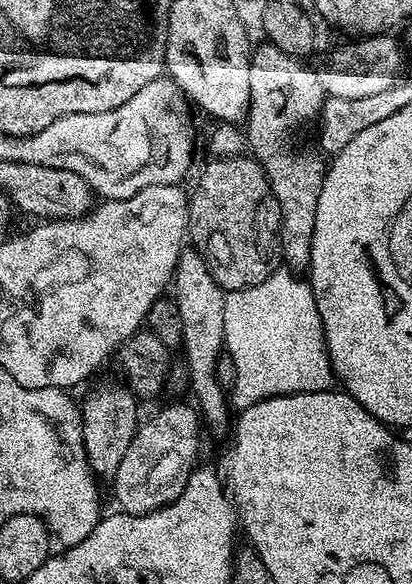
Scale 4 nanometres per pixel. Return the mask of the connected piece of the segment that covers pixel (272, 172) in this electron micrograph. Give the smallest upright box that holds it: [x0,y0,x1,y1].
[247,43,327,271]

